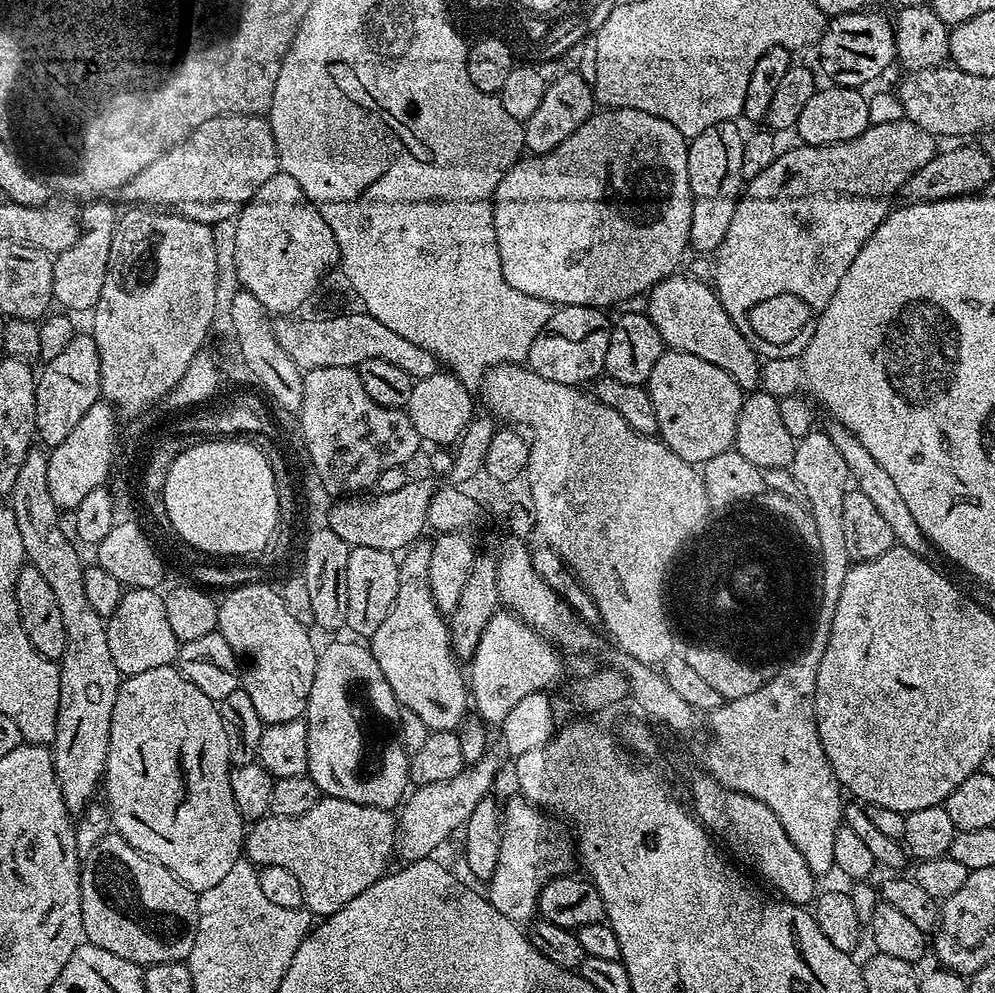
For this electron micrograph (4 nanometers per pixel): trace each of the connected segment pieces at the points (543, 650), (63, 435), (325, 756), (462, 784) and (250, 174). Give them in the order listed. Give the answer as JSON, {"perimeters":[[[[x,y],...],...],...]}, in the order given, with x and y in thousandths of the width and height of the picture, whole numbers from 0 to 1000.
{"perimeters":[[[[499,614],[490,623],[490,629],[484,634],[484,642],[480,647],[480,655],[474,661],[472,672],[472,705],[476,710],[477,720],[490,731],[503,731],[513,715],[525,703],[538,697],[554,695],[563,685],[564,658],[560,656],[554,645],[542,640],[528,624],[523,624],[515,616]]],[[[78,336],[70,340],[70,345],[63,350],[62,356],[50,361],[43,370],[34,383],[36,439],[45,452],[51,453],[66,445],[70,433],[78,429],[82,417],[86,417],[86,413],[90,413],[90,409],[102,402],[98,348],[91,336]]],[[[354,647],[358,649],[334,649],[331,653],[323,652],[318,663],[318,674],[316,675],[316,691],[312,691],[312,703],[310,704],[310,716],[308,724],[310,727],[310,780],[314,782],[326,802],[335,802],[336,804],[344,804],[352,808],[360,808],[368,812],[376,812],[377,814],[397,815],[399,811],[407,805],[408,799],[412,794],[412,761],[403,751],[399,738],[396,736],[396,729],[389,725],[386,721],[401,722],[404,714],[398,707],[396,695],[392,695],[392,687],[388,687],[388,679],[384,679],[384,675],[380,675],[380,667],[376,667],[376,659],[373,652],[364,650],[362,647]]],[[[487,758],[474,770],[467,772],[460,780],[448,788],[434,788],[419,791],[403,809],[400,816],[400,862],[403,867],[428,866],[454,837],[465,835],[473,817],[492,795],[501,779],[501,765]]],[[[264,116],[216,117],[182,145],[167,151],[123,189],[141,207],[176,213],[188,222],[217,226],[238,219],[256,193],[281,169],[272,124]]]]}

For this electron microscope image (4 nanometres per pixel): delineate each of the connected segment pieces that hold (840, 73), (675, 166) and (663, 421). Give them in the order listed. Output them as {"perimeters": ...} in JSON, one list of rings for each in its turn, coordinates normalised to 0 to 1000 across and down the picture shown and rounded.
{"perimeters":[[[[884,10],[867,12],[848,12],[835,17],[824,33],[822,49],[824,62],[822,68],[829,72],[841,89],[863,89],[880,81],[901,60],[901,30],[895,19],[892,20]]],[[[617,109],[614,111],[600,112],[596,117],[587,124],[581,131],[577,131],[577,135],[573,135],[573,139],[569,139],[569,143],[562,145],[557,151],[552,153],[544,153],[542,155],[532,156],[530,159],[524,159],[519,162],[516,169],[512,169],[505,181],[501,183],[498,194],[494,200],[494,223],[496,224],[496,236],[501,244],[501,260],[505,266],[505,280],[509,284],[513,284],[513,288],[517,292],[525,292],[525,296],[533,296],[533,300],[545,300],[551,302],[557,308],[566,308],[576,306],[577,308],[589,308],[590,310],[602,310],[611,312],[614,306],[619,308],[626,307],[627,302],[633,301],[635,298],[646,298],[655,291],[661,284],[668,282],[669,279],[676,277],[680,273],[679,270],[683,266],[683,261],[687,258],[687,250],[692,249],[692,222],[693,211],[695,210],[695,192],[693,191],[693,183],[691,182],[691,146],[692,142],[681,131],[677,131],[677,127],[673,127],[673,123],[669,123],[660,117],[654,117],[648,113],[641,111],[633,111],[632,109]]],[[[668,352],[661,365],[657,365],[657,373],[653,373],[649,390],[653,405],[657,405],[657,421],[662,442],[690,467],[707,469],[714,461],[733,454],[739,448],[742,417],[749,396],[740,387],[739,381],[730,377],[730,373],[722,373],[718,365],[710,365],[710,361],[697,361],[697,356]]]]}

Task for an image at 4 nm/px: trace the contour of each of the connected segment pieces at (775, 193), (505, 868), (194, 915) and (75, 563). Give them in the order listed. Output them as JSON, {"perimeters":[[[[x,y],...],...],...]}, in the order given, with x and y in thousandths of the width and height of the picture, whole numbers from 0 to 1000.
{"perimeters":[[[[908,119],[898,123],[873,125],[870,132],[862,135],[862,139],[854,139],[850,143],[841,145],[805,144],[804,149],[796,149],[793,153],[785,152],[777,159],[777,163],[770,168],[770,171],[747,186],[744,202],[740,204],[738,218],[734,220],[734,230],[730,232],[730,238],[726,240],[723,250],[718,255],[718,261],[720,261],[718,289],[730,316],[734,316],[738,328],[742,328],[746,340],[750,340],[750,344],[754,344],[754,348],[760,353],[761,359],[777,364],[793,363],[795,359],[804,358],[805,352],[814,344],[820,331],[820,325],[824,323],[824,318],[830,312],[838,292],[842,292],[842,284],[846,284],[846,276],[850,276],[850,272],[854,270],[854,264],[858,264],[862,252],[866,252],[866,248],[876,239],[881,228],[892,219],[894,206],[897,204],[897,202],[895,203],[896,196],[901,197],[916,176],[935,163],[937,157],[943,153],[941,145],[943,145],[942,138],[931,135],[931,131],[919,127],[914,121]]],[[[522,800],[516,802],[516,806],[505,814],[501,870],[496,872],[496,880],[488,887],[488,901],[501,920],[527,933],[540,921],[545,892],[574,875],[571,873],[575,866],[577,870],[577,854],[573,846],[571,851],[570,844],[555,831],[554,821],[548,820],[534,806]]],[[[115,836],[82,866],[80,903],[87,950],[103,953],[103,957],[111,957],[111,961],[119,961],[119,965],[148,973],[159,969],[188,968],[191,957],[195,957],[199,933],[198,899],[192,898],[174,878],[167,876],[167,872],[135,856],[135,852],[131,852],[131,848],[124,846]]],[[[29,450],[10,496],[10,511],[14,526],[18,526],[18,535],[22,537],[27,567],[36,572],[38,578],[46,582],[50,594],[54,594],[58,614],[62,614],[62,630],[66,630],[66,655],[58,666],[58,727],[56,742],[50,752],[62,804],[69,819],[80,820],[93,809],[95,802],[92,801],[103,794],[111,751],[111,723],[115,719],[115,703],[119,703],[123,682],[111,659],[106,621],[90,610],[86,598],[85,565],[80,565],[77,549],[62,538],[62,514],[54,506],[54,497],[50,497],[48,455],[43,450]]]]}

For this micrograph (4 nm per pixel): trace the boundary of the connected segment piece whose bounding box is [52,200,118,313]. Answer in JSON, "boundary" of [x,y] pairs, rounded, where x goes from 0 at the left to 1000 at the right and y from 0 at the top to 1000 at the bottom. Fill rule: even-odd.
{"boundary":[[[101,201],[90,204],[88,207],[90,232],[85,231],[74,248],[60,254],[59,258],[53,261],[52,298],[53,303],[61,311],[73,315],[84,312],[88,314],[96,308],[109,271],[111,244],[118,221],[118,213],[116,215],[109,204]]]}

